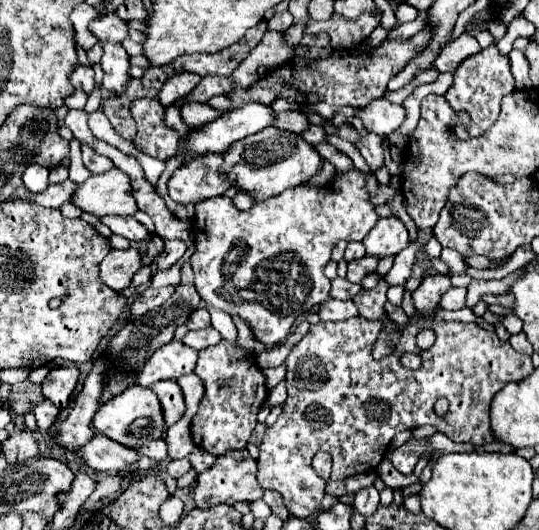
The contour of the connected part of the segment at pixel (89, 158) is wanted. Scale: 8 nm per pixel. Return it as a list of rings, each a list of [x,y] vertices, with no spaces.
[[[83,144],[81,150],[83,150],[83,164],[91,170],[91,174],[101,174],[101,172],[113,168],[113,162],[109,158],[99,156],[93,148],[89,148],[89,146]]]

